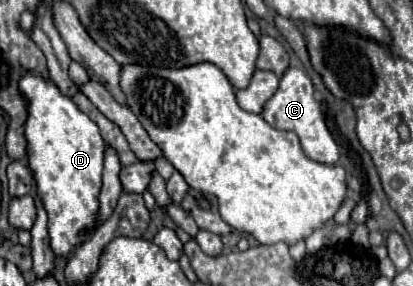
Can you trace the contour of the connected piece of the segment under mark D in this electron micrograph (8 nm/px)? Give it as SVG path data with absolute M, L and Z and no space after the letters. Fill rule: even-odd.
M23 73L19 79L19 93L27 101L27 121L25 121L27 165L35 179L35 195L43 201L43 207L49 217L51 247L55 255L71 257L73 249L79 247L89 237L85 235L85 227L89 227L89 223L93 223L93 215L97 215L97 195L101 191L105 141L101 139L97 125L73 103L71 97L63 95L51 79L33 73Z

